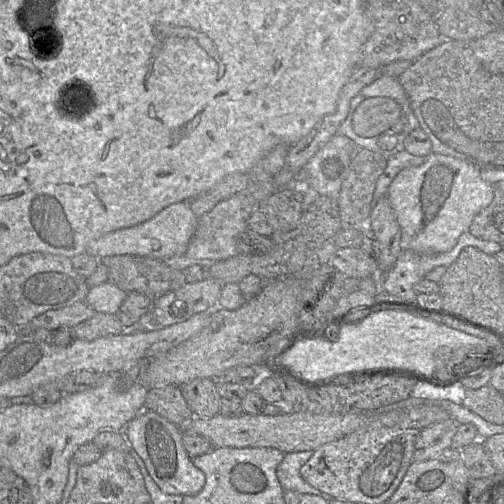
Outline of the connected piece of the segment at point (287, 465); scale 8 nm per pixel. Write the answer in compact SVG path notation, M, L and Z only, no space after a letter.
M312 450L285 453L284 458L276 468L277 478L284 491L292 490L299 494L313 494L329 502L334 499L332 496L316 489L300 475L301 467L312 454Z

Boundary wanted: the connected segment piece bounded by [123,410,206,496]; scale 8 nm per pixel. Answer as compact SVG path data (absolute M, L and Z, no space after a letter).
M143 410L124 428L123 435L129 445L142 458L149 475L167 494L194 495L205 485L205 474L192 463L182 443L182 430L151 410Z

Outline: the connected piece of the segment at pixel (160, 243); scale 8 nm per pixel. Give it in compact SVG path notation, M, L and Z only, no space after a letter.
M189 202L174 203L143 223L106 233L91 241L86 253L99 259L115 255L133 255L165 261L186 251L197 224L198 217L191 211Z

